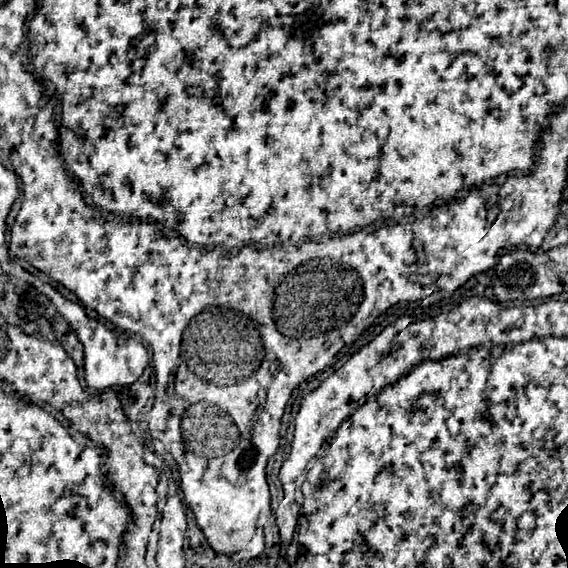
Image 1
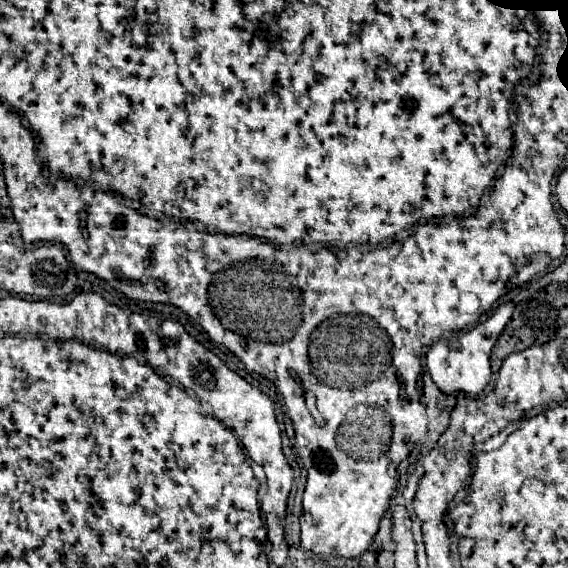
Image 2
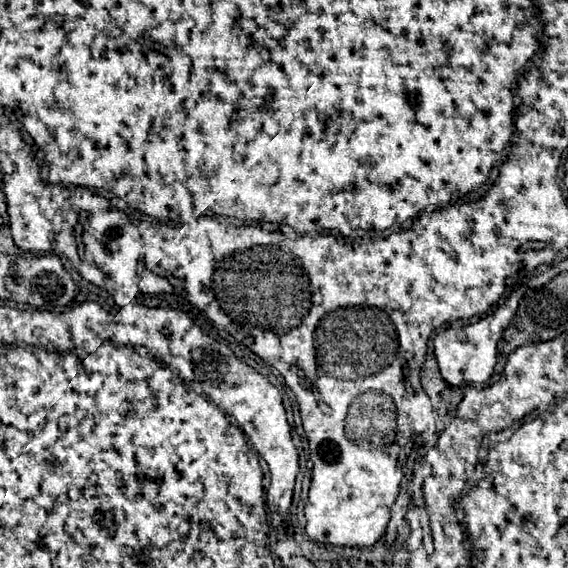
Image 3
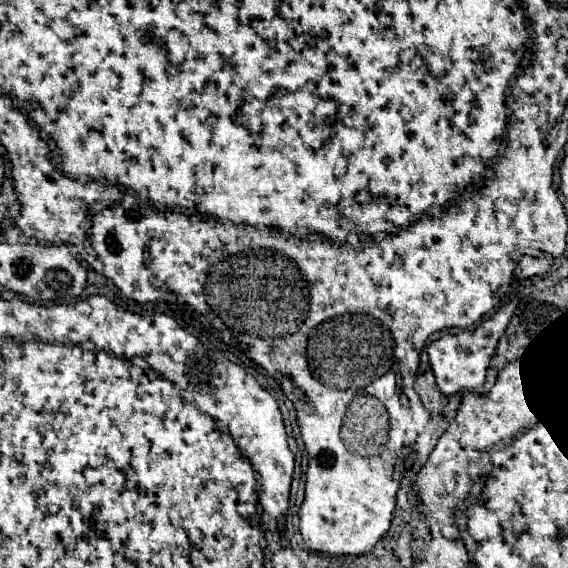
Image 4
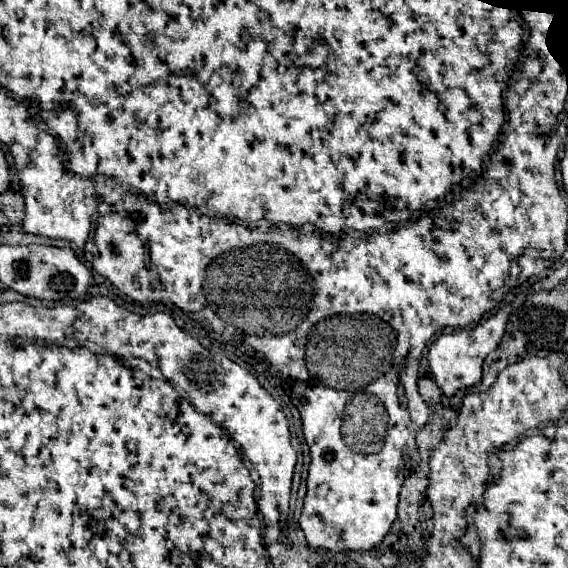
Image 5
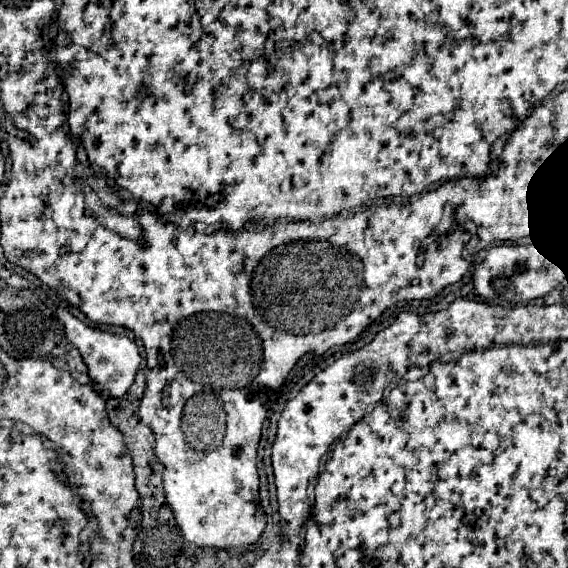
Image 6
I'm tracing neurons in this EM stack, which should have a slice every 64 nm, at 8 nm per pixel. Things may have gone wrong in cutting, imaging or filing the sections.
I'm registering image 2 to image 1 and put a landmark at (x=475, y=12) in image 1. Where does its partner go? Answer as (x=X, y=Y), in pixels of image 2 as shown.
(x=96, y=17)

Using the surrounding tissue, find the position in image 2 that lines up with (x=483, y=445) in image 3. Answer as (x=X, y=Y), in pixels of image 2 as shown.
(x=477, y=454)

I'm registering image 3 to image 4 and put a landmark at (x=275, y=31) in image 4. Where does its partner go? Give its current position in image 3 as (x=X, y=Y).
(x=269, y=40)

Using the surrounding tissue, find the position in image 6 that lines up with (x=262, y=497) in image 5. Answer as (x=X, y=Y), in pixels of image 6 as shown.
(x=305, y=497)

